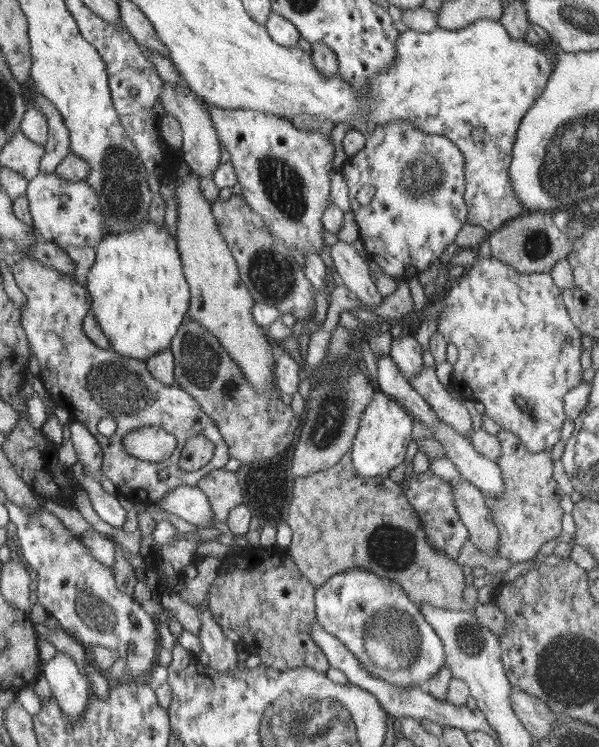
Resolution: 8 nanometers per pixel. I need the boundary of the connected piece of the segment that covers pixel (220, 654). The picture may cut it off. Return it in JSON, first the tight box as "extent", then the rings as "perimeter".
{"extent":[195,606,238,674],"perimeter":[[[198,606],[195,608],[202,621],[199,638],[202,649],[210,659],[209,665],[224,674],[236,673],[238,671],[236,643],[224,635],[223,629],[216,624],[216,619],[209,610],[202,610]]]}

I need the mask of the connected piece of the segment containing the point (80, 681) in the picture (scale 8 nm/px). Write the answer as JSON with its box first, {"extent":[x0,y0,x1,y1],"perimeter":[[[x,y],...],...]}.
{"extent":[43,651,90,723],"perimeter":[[[56,651],[56,655],[45,662],[43,669],[56,704],[71,723],[79,723],[88,706],[90,692],[89,682],[74,658],[68,653]]]}

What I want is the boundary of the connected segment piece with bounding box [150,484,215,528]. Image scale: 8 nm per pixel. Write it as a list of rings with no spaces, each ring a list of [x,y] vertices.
[[[181,484],[171,490],[164,498],[150,503],[154,509],[166,510],[178,518],[200,526],[200,528],[215,527],[215,514],[206,493],[197,485]]]

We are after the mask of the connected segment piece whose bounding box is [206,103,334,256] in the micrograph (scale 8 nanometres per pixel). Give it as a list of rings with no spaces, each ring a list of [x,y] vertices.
[[[208,105],[208,113],[212,120],[212,125],[216,130],[216,134],[220,135],[220,142],[223,142],[226,149],[226,153],[230,155],[232,165],[236,168],[236,174],[238,174],[238,184],[242,186],[241,195],[248,203],[248,206],[256,213],[260,214],[260,217],[264,219],[264,225],[268,227],[268,231],[272,231],[272,235],[278,237],[290,250],[299,250],[304,256],[304,252],[316,252],[320,254],[324,246],[324,238],[322,238],[323,218],[325,212],[327,212],[328,204],[331,204],[331,172],[332,161],[334,160],[334,144],[330,141],[331,136],[324,136],[322,132],[306,132],[298,130],[296,126],[293,126],[291,120],[286,118],[280,118],[280,116],[274,116],[274,114],[266,114],[264,112],[256,112],[256,110],[224,110],[224,108],[216,108],[214,105]]]

